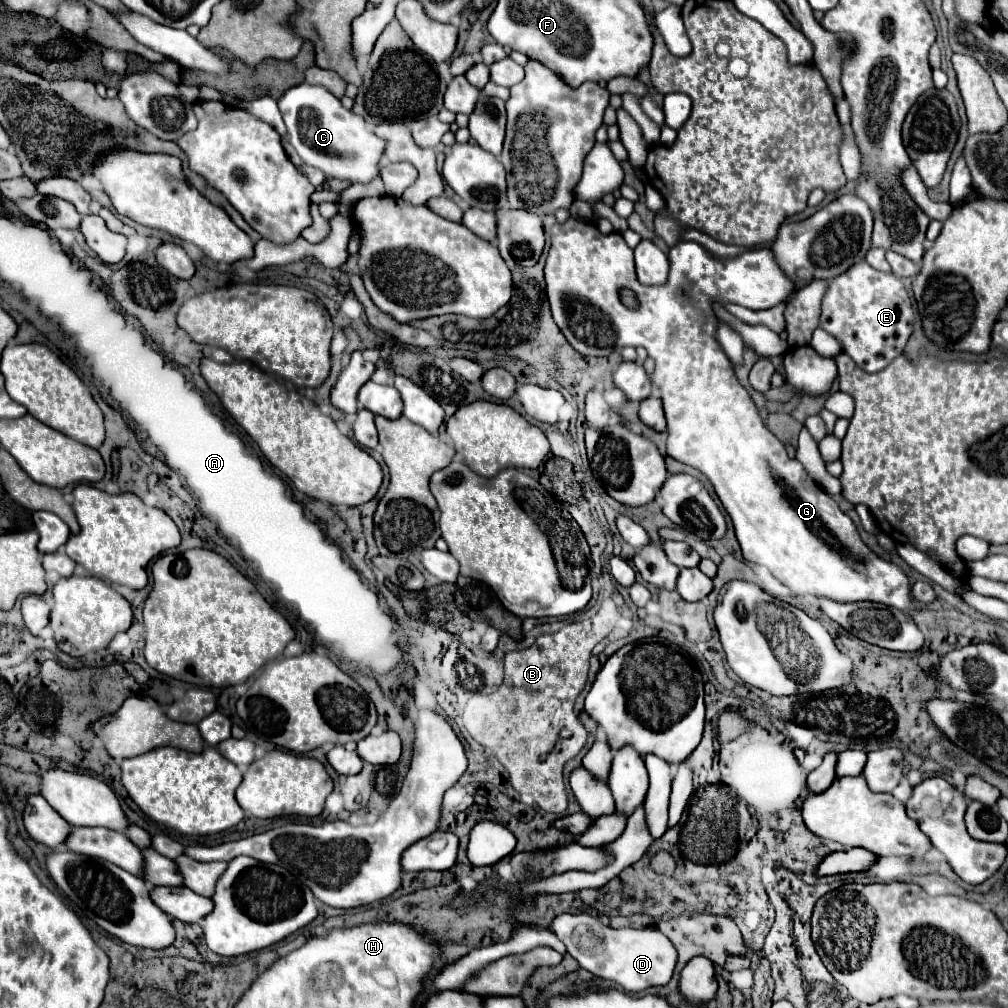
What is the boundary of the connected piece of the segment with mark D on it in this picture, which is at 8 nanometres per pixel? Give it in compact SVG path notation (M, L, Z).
M558 915L552 921L552 931L566 945L566 951L580 963L582 969L596 977L610 979L622 985L628 993L644 991L652 985L666 985L672 979L678 953L672 941L656 929L612 929L590 915Z

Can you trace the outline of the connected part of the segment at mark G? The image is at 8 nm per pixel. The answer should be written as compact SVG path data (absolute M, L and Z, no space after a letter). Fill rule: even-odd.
M568 217L566 223L562 225L552 225L552 231L550 231L550 251L548 251L548 257L546 257L546 267L544 267L544 279L546 279L546 295L548 295L548 301L550 301L550 311L552 311L552 317L554 317L554 323L560 327L560 331L564 333L564 337L568 339L568 343L580 351L584 357L600 357L600 355L610 355L610 351L614 349L622 349L622 347L644 347L648 351L648 357L652 357L656 361L656 367L654 367L654 373L652 373L652 383L660 389L660 397L662 397L662 409L664 409L664 417L666 417L666 425L668 425L668 441L666 441L666 447L668 447L668 455L684 465L690 465L694 469L698 469L700 473L704 473L708 477L708 481L712 483L718 499L722 501L726 513L730 515L732 519L732 525L734 525L734 533L736 533L736 539L740 543L740 549L742 549L742 557L750 563L756 563L756 565L764 565L782 585L786 585L794 595L814 595L814 597L828 597L832 601L840 601L840 603L856 603L856 601L876 601L876 603L884 603L888 607L896 607L900 611L908 611L908 609L914 609L918 607L918 603L910 597L910 587L908 587L908 577L904 575L904 571L894 565L894 563L888 563L884 559L880 559L876 553L872 553L864 541L860 539L852 519L848 515L844 515L838 507L838 503L824 491L816 485L816 481L806 473L806 469L802 467L800 461L796 459L788 459L786 455L786 449L784 445L764 427L764 421L760 419L748 391L738 383L734 371L732 371L732 365L728 361L728 357L724 355L724 351L720 349L720 345L716 343L714 339L714 331L716 331L716 317L714 317L714 311L710 307L712 301L718 301L718 303L736 303L736 305L742 305L742 307L748 307L748 309L770 309L770 307L776 307L780 303L784 303L794 291L796 291L796 285L792 285L792 281L788 281L788 277L784 277L784 271L780 269L780 265L776 265L776 259L772 257L772 251L770 249L756 249L756 251L748 251L748 253L742 253L740 257L736 259L728 259L728 261L720 261L716 257L712 257L710 253L706 253L698 243L693 241L680 241L678 244L672 247L668 252L668 258L670 262L670 270L668 275L668 283L666 285L660 285L660 287L646 287L642 283L638 283L636 279L636 271L634 271L634 257L632 257L632 249L624 243L622 235L620 233L610 233L610 235L602 235L596 225L592 221L582 221L582 219L574 219L574 217ZM632 289L636 293L636 301L638 301L638 307L636 309L630 309L630 307L624 307L624 305L636 305L634 301L634 295Z

